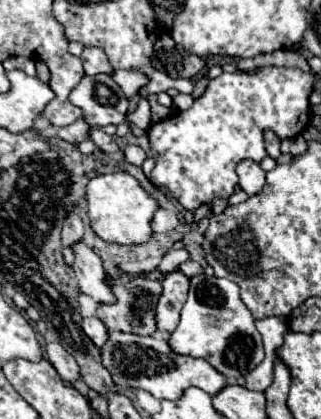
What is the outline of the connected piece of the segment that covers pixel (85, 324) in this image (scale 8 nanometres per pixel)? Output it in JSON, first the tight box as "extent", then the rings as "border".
{"extent":[82,318,108,348],"border":[[[84,318],[82,320],[82,330],[84,334],[100,348],[104,344],[104,340],[108,338],[108,330],[104,328],[104,324],[98,318]]]}

